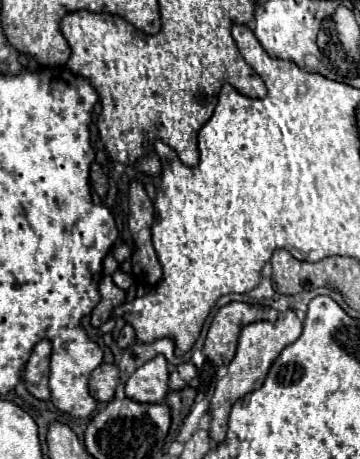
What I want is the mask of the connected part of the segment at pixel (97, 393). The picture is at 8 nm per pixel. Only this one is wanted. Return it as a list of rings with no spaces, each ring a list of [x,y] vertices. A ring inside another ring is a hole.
[[[102,363],[90,375],[90,395],[96,401],[110,401],[114,397],[118,381],[120,381],[118,367],[110,363]]]

